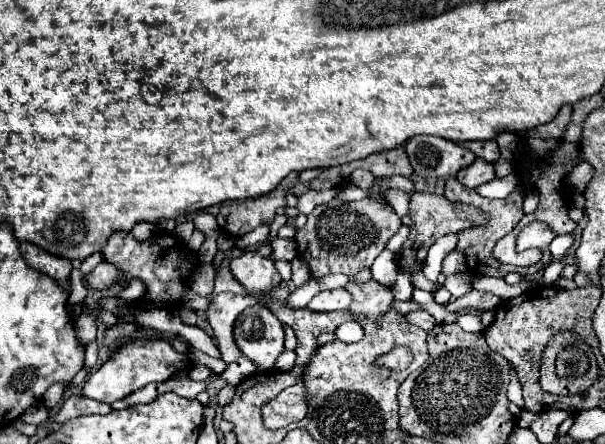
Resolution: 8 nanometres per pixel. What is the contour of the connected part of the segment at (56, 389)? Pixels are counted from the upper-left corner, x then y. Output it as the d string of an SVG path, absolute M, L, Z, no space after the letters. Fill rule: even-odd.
M54 383L54 385L44 393L44 399L42 399L42 401L44 401L44 405L46 405L48 409L54 409L54 407L58 407L62 395L64 395L64 385L62 385L62 383Z

